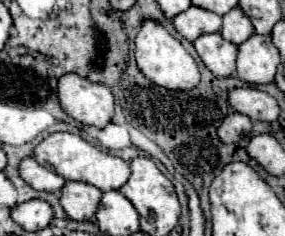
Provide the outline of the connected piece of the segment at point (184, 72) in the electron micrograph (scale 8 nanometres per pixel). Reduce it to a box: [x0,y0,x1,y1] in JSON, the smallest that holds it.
[134,20,200,90]

